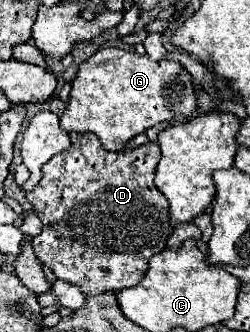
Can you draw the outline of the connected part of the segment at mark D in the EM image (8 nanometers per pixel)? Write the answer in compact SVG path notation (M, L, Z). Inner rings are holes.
M93 132L81 134L63 154L43 164L43 178L25 194L41 218L41 232L33 238L35 256L49 266L59 280L79 286L83 294L97 296L103 292L119 292L135 286L147 272L149 258L165 248L173 228L169 224L169 202L153 184L161 150L155 142L147 142L131 152L109 152Z

